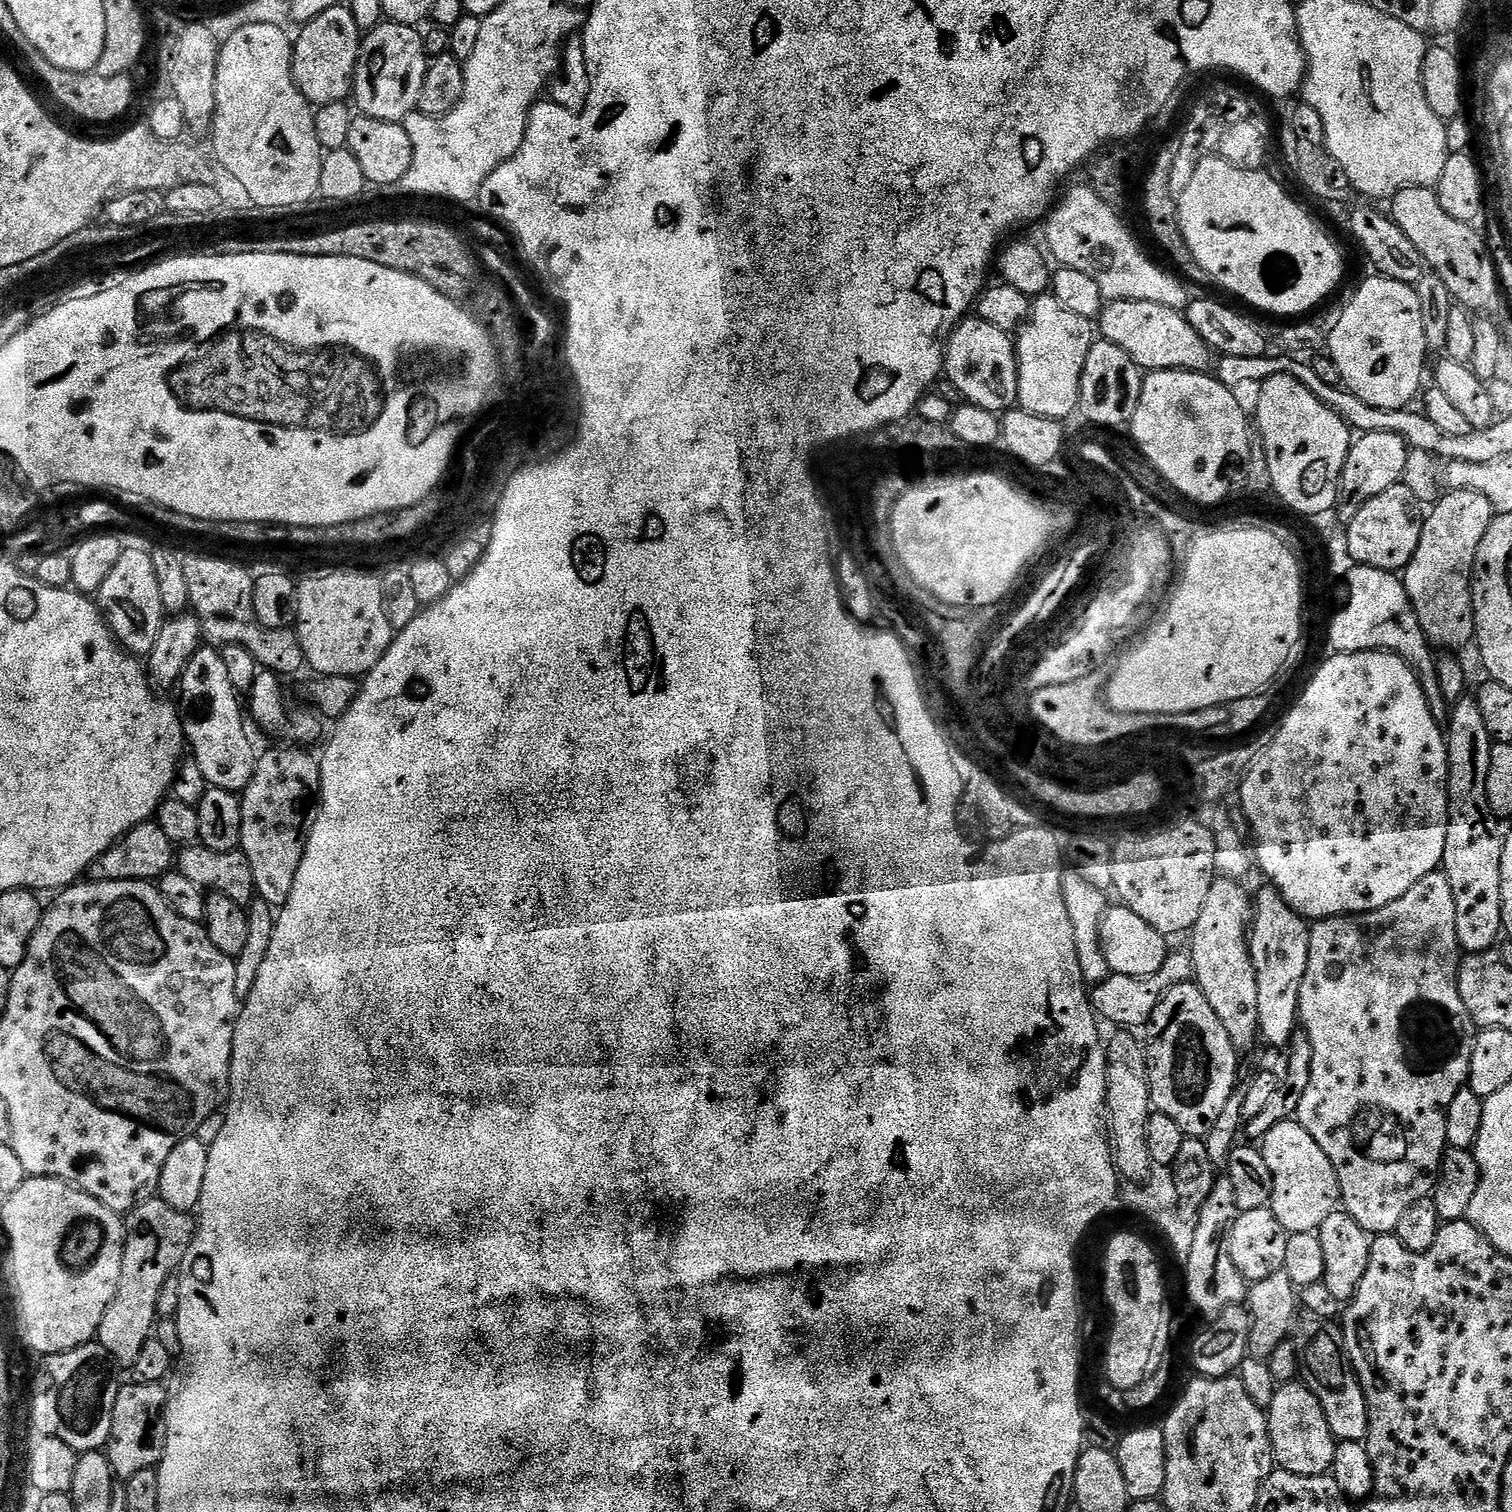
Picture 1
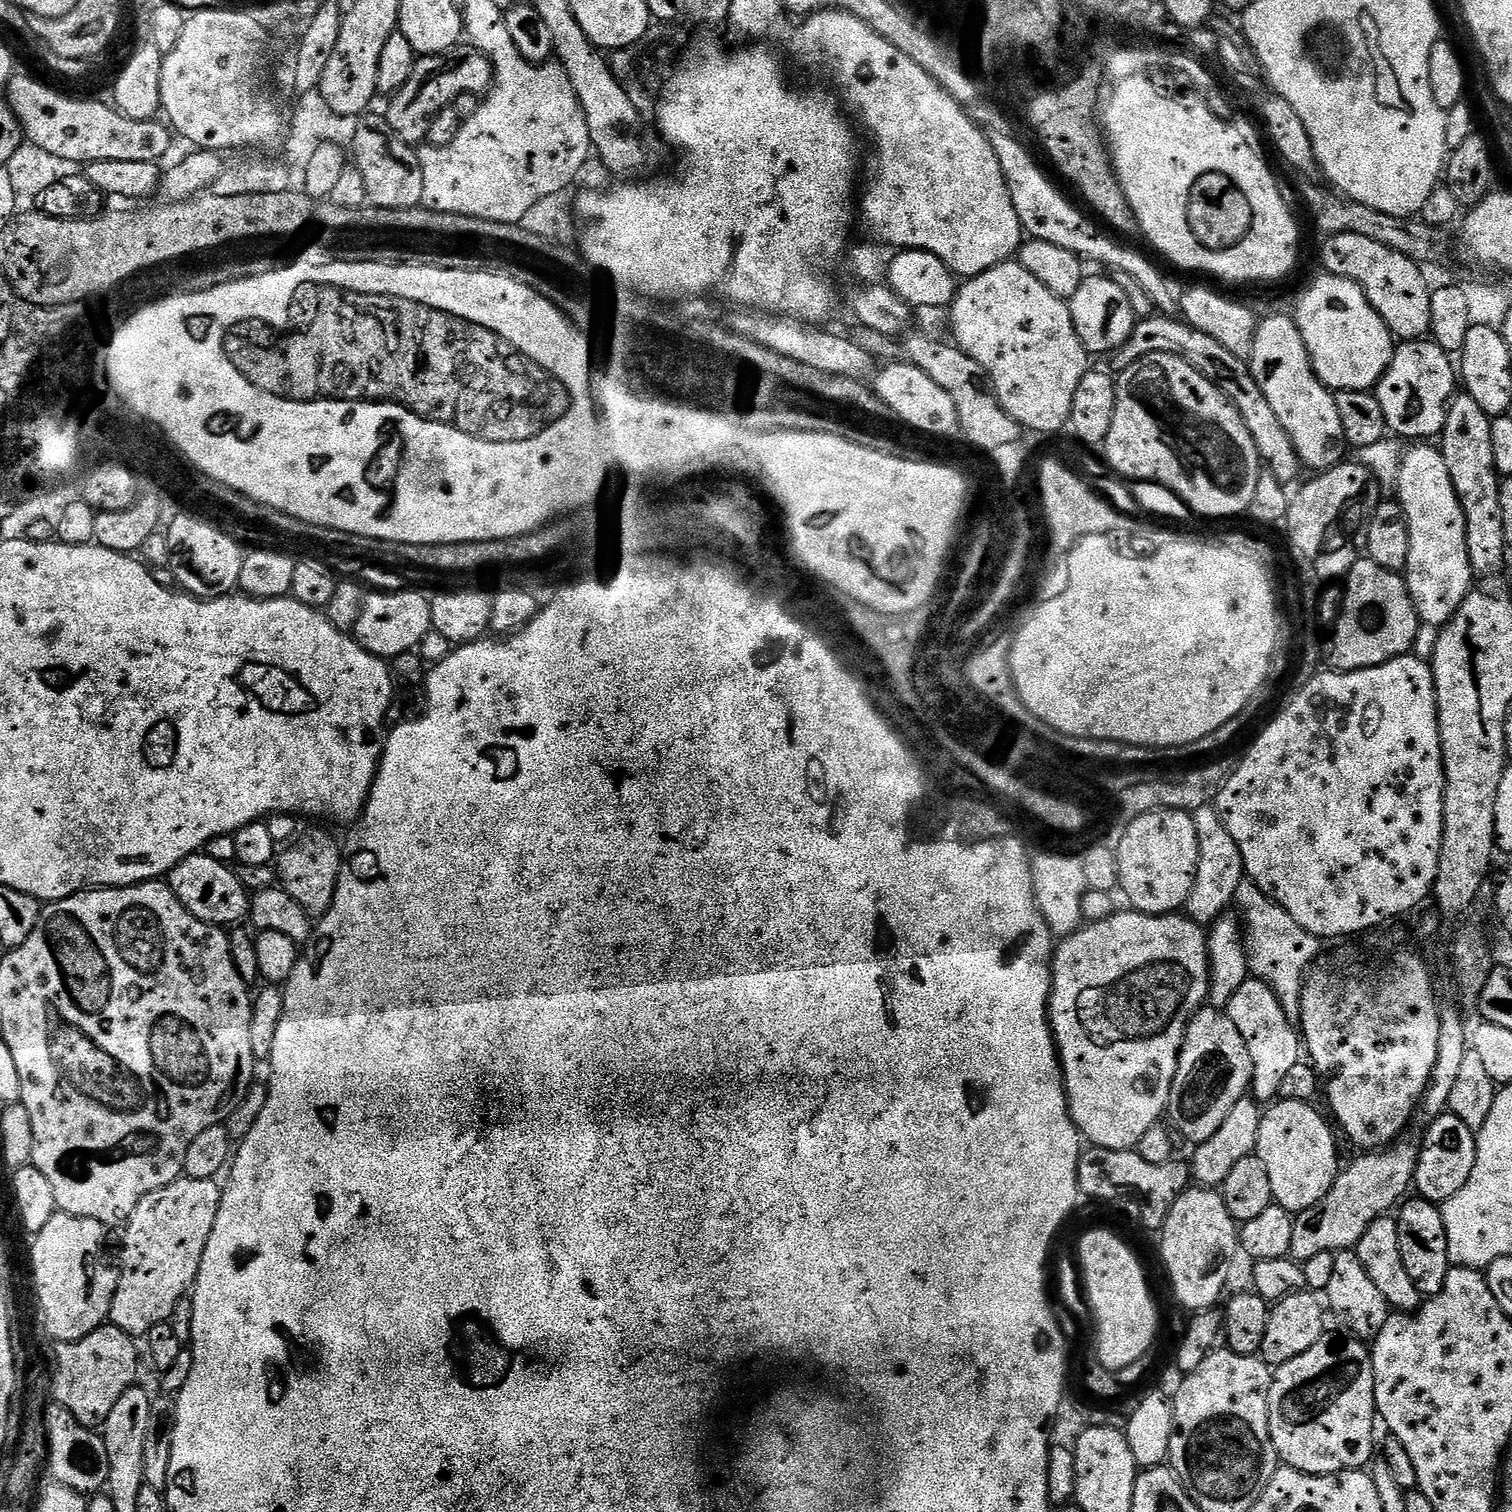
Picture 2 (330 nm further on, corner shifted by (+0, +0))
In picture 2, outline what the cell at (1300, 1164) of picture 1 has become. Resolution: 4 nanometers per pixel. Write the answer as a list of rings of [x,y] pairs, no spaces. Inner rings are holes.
[[[1280,1100],[1264,1112],[1258,1130],[1255,1155],[1259,1156],[1262,1166],[1266,1166],[1266,1174],[1270,1174],[1273,1201],[1293,1214],[1322,1202],[1342,1168],[1336,1157],[1337,1133],[1331,1123],[1324,1121],[1323,1114],[1312,1107],[1316,1106]]]

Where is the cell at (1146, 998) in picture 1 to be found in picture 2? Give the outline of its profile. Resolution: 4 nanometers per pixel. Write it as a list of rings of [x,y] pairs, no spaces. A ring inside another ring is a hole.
[[[1212,804],[1202,806],[1191,813],[1191,817],[1198,834],[1198,870],[1188,895],[1186,912],[1194,923],[1211,926],[1220,916],[1225,915],[1229,909],[1227,906],[1233,903],[1239,884],[1246,879],[1242,850],[1238,850],[1238,842],[1230,838],[1230,830],[1226,830],[1219,812]]]

